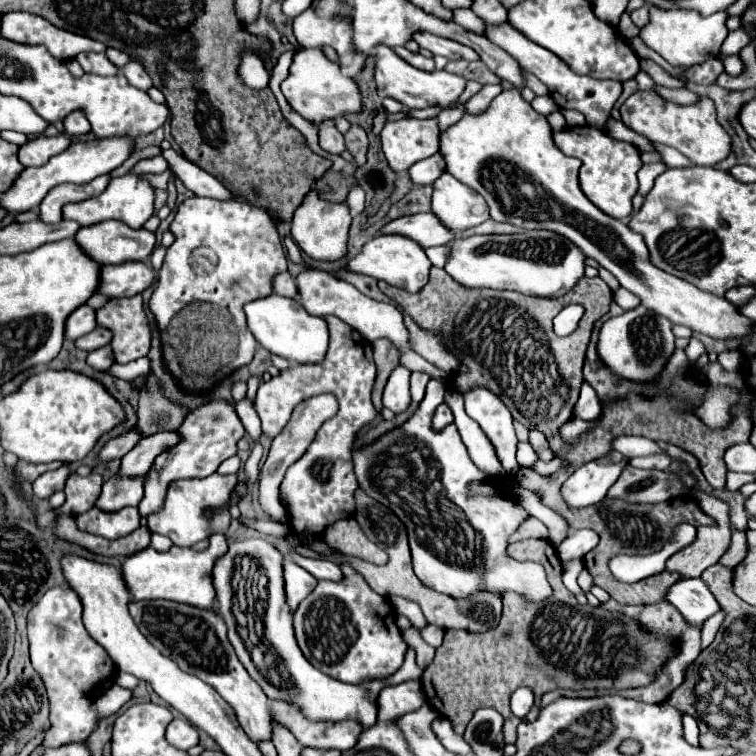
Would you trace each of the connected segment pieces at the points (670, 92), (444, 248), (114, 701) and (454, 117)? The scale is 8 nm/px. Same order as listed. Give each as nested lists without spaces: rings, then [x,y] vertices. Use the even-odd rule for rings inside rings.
[[[656,85],[655,91],[663,99],[672,101],[680,105],[689,105],[689,104],[695,103],[696,101],[698,101],[698,99],[700,99],[699,95],[687,90],[686,88],[670,89],[670,88]]]
[[[440,245],[440,247],[430,247],[430,249],[426,249],[426,255],[428,255],[428,259],[432,261],[432,265],[444,267],[444,265],[446,265],[446,259],[450,257],[450,251],[448,251],[448,245]]]
[[[112,685],[108,691],[104,691],[96,701],[94,701],[94,707],[98,711],[98,717],[108,717],[110,713],[116,713],[126,701],[130,701],[132,697],[132,691],[130,689],[124,689],[120,685]]]
[[[452,105],[440,111],[438,115],[438,123],[440,123],[440,131],[444,131],[444,127],[450,127],[452,123],[456,123],[460,117],[464,115],[464,105]]]

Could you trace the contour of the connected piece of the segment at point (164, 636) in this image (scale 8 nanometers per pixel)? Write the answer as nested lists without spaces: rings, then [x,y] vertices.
[[[154,599],[154,601],[132,601],[130,615],[138,625],[140,633],[166,657],[174,659],[178,667],[190,675],[196,675],[204,683],[212,685],[236,711],[240,725],[252,737],[252,741],[270,741],[272,739],[272,725],[270,725],[270,711],[268,711],[268,697],[258,687],[258,683],[248,675],[248,671],[238,661],[228,637],[226,637],[226,623],[214,611],[200,611],[196,607]]]

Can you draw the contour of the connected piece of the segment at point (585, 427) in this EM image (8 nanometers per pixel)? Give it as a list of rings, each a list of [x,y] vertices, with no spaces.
[[[572,418],[560,428],[560,435],[566,443],[576,443],[578,438],[588,432],[594,426],[594,421],[582,421],[579,418]]]

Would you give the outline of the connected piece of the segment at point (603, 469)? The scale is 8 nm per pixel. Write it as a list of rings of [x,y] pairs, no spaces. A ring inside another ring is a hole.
[[[610,451],[606,457],[582,465],[564,483],[562,497],[572,507],[588,507],[602,501],[626,463],[628,459],[622,453]]]

